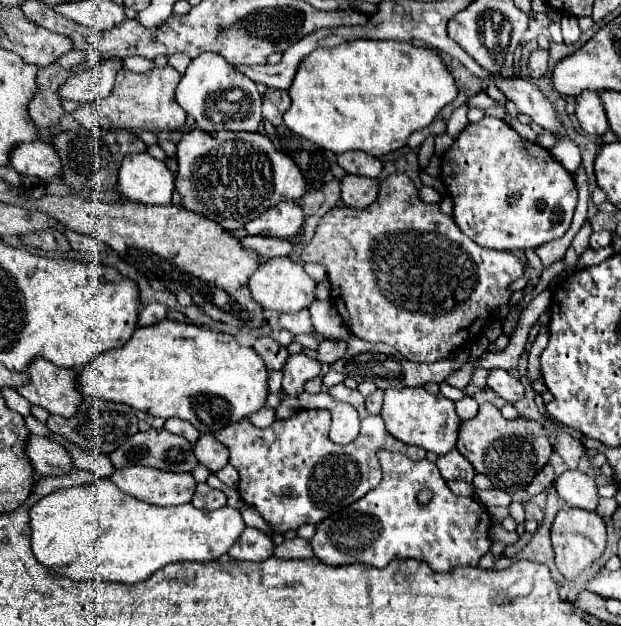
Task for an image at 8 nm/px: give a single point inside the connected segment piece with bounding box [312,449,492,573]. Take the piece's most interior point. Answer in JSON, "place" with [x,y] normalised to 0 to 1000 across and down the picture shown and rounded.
{"place":[625,835]}

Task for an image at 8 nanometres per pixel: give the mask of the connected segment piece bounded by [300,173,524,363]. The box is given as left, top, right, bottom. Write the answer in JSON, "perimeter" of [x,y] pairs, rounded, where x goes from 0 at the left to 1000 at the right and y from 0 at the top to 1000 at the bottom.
{"perimeter":[[[634,276],[628,283],[622,283],[612,292],[612,308],[609,308],[609,321],[599,324],[589,334],[564,334],[564,331],[538,331],[535,337],[528,337],[519,350],[515,359],[509,366],[506,382],[486,395],[483,404],[490,420],[515,420],[525,427],[528,433],[528,449],[535,455],[535,474],[538,481],[551,481],[557,494],[544,494],[548,506],[554,510],[557,522],[580,542],[596,545],[596,548],[625,548],[631,554],[638,554],[657,577],[673,577],[673,580],[702,580],[709,573],[725,573],[728,567],[734,567],[734,561],[741,561],[744,551],[760,548],[760,542],[767,542],[770,532],[776,532],[789,516],[792,516],[792,500],[805,490],[805,487],[818,487],[821,481],[821,452],[828,452],[834,442],[844,439],[844,423],[841,417],[824,404],[824,401],[795,401],[795,398],[779,398],[770,388],[763,388],[757,379],[750,379],[731,356],[731,350],[718,340],[709,337],[709,324],[683,324],[673,312],[670,296],[657,286],[657,280],[647,276]]]}

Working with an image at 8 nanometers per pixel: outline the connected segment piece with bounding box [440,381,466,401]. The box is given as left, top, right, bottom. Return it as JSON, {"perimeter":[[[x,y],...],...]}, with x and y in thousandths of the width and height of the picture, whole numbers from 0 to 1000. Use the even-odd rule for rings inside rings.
{"perimeter":[[[709,612],[709,628],[715,631],[715,634],[721,634],[721,637],[728,637],[728,641],[741,641],[741,637],[747,637],[750,634],[750,628],[747,625],[741,625],[741,621],[734,621],[734,618],[725,618],[721,612]]]}

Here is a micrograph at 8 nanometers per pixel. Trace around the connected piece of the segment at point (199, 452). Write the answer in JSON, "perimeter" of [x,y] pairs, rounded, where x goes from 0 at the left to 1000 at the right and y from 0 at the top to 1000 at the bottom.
{"perimeter":[[[335,692],[322,695],[322,701],[312,708],[312,724],[316,724],[316,733],[341,756],[354,752],[367,740],[367,717]]]}

